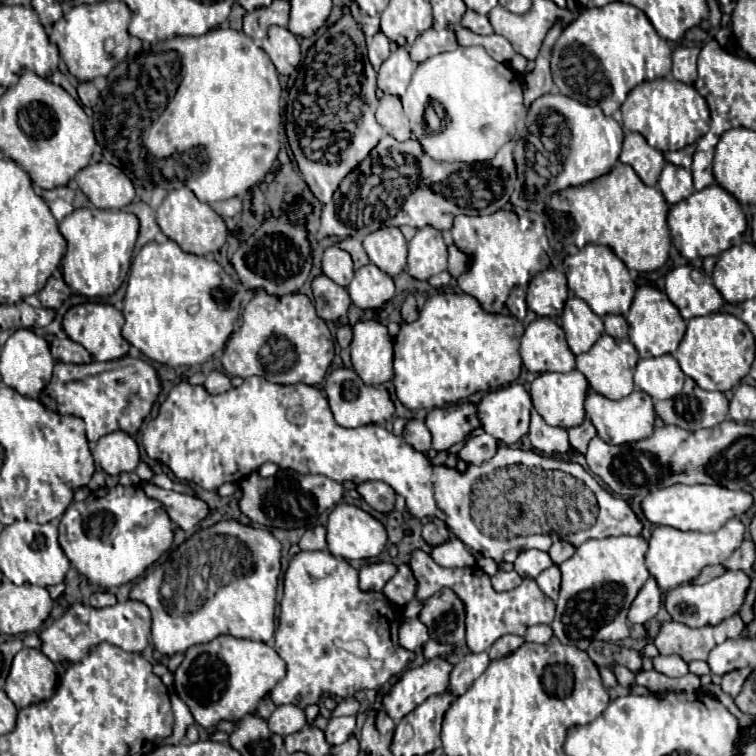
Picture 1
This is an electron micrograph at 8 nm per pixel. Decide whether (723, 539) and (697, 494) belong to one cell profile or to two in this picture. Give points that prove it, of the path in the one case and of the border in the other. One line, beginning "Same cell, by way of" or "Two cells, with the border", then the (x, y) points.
Two cells, with the border (656, 526), (671, 526), (684, 532), (712, 533), (717, 532), (732, 518), (742, 519)

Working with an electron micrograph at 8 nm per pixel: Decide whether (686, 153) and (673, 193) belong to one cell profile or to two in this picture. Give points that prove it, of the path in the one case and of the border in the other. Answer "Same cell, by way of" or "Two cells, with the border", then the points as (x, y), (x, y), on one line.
Two cells, with the border (666, 163), (670, 162), (670, 164), (682, 166), (682, 168), (686, 168), (686, 170), (691, 171)

